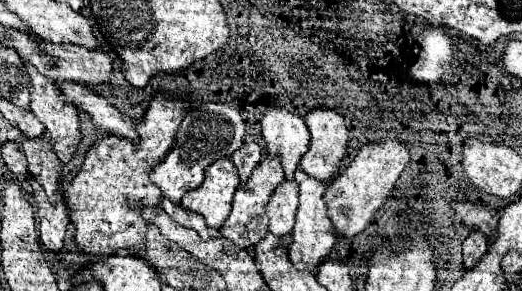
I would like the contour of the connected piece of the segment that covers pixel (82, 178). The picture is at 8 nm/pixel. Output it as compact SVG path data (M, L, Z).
M159 93L157 99L149 103L143 121L137 125L139 143L107 135L95 141L85 153L79 173L69 187L65 187L63 195L71 223L75 225L75 241L91 261L107 259L115 251L143 255L147 223L141 219L139 209L161 203L161 189L149 181L149 173L173 147L185 111L189 111L187 97L173 99L169 93Z

